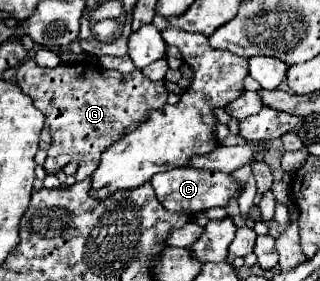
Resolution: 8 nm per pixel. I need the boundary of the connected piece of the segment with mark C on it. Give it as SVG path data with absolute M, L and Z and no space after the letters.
M172 168L166 172L156 174L150 180L154 192L162 206L170 212L202 212L212 206L226 206L232 196L238 196L238 184L230 178L230 174L220 174L214 170L200 170L200 168Z

